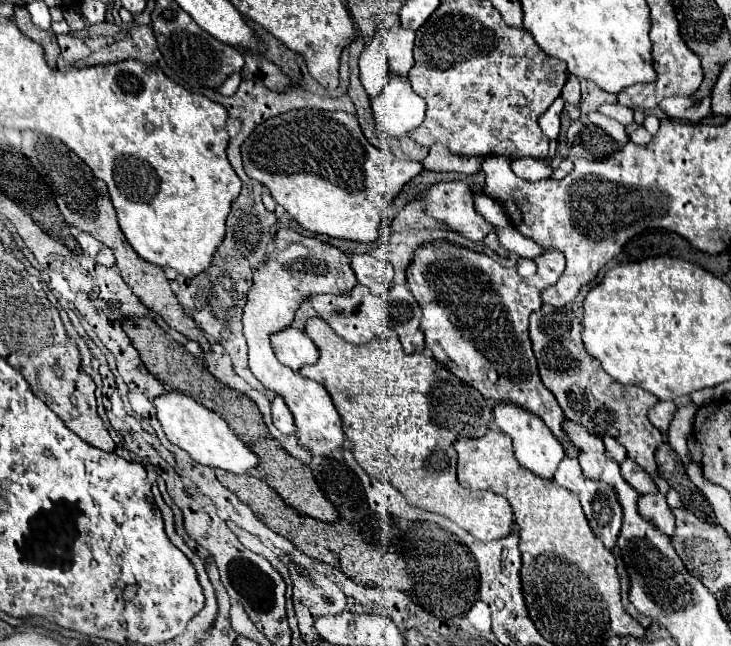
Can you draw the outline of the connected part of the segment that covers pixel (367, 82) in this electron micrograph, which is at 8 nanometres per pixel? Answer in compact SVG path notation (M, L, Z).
M373 38L373 44L363 50L359 56L359 80L367 92L367 96L373 100L377 98L385 88L385 68L383 68L383 56L377 48L379 40Z

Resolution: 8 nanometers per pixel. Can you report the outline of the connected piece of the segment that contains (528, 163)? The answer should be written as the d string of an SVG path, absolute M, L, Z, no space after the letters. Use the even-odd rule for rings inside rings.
M529 157L513 160L511 168L521 178L527 178L527 180L541 180L551 176L551 168L543 160L533 160Z

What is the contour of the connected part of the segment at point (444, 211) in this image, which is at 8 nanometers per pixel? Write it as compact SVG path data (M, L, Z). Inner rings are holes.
M437 182L421 200L425 200L429 216L449 224L455 232L461 232L475 242L483 240L493 230L493 226L473 208L473 194L467 182Z

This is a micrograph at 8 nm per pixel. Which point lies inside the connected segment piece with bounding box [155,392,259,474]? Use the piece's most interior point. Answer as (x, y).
(203, 434)

